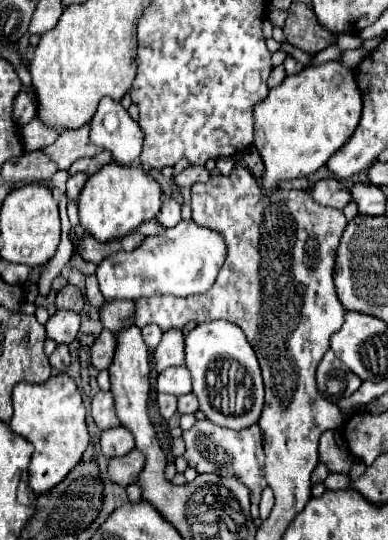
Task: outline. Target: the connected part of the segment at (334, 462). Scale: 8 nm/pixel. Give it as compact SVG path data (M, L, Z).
M326 431L320 437L320 461L324 461L330 467L330 471L348 475L354 457L338 447L338 443L334 439L334 431Z

